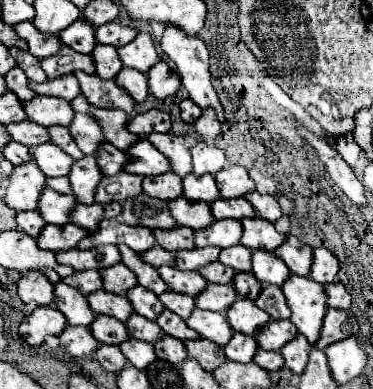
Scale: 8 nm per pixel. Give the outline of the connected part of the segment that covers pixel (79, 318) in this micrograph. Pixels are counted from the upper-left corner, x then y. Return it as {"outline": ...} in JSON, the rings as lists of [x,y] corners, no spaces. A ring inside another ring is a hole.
{"outline":[[[67,284],[55,286],[55,306],[65,314],[67,324],[71,326],[91,326],[95,320],[95,312],[89,306],[89,300]]]}

